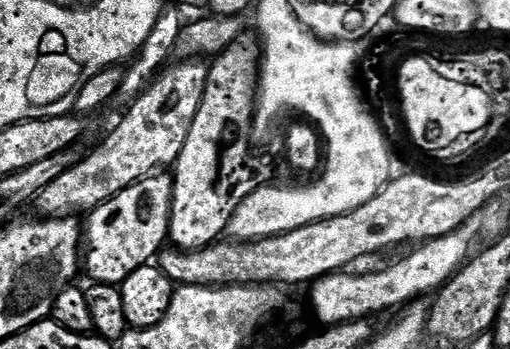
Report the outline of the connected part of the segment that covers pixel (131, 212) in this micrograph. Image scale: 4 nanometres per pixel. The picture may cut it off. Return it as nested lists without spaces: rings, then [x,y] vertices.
[[[170,173],[150,174],[86,215],[85,274],[87,270],[92,283],[119,286],[164,249],[169,238],[174,183]]]

